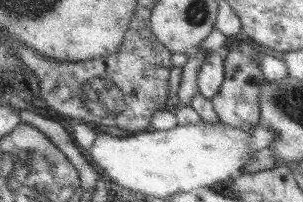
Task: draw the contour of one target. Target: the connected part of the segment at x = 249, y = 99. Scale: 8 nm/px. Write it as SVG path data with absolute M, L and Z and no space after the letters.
M241 41L229 48L224 59L224 81L217 95L210 101L214 112L223 124L231 128L243 128L245 132L252 132L260 122L259 90L260 86L266 82L260 69L260 52L253 46L253 42Z

